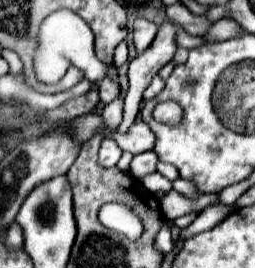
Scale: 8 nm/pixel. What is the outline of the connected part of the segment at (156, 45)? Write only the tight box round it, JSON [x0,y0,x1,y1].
[117,21,179,133]

